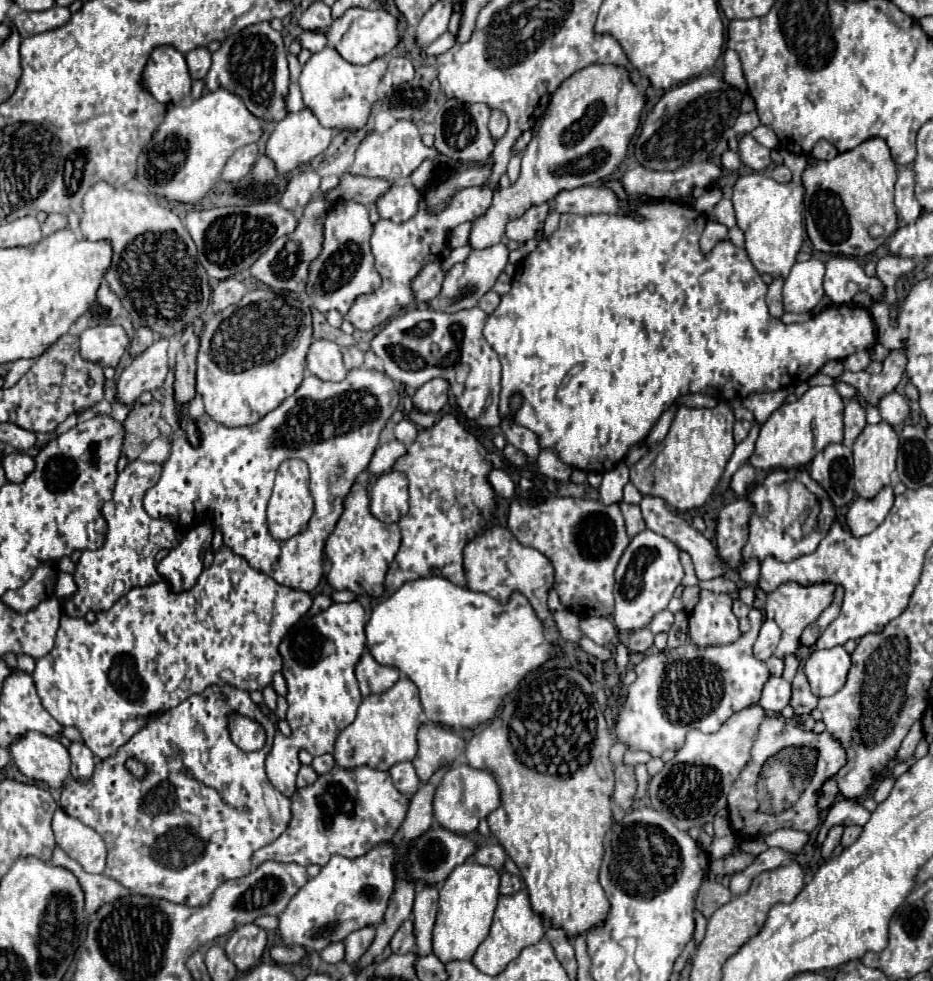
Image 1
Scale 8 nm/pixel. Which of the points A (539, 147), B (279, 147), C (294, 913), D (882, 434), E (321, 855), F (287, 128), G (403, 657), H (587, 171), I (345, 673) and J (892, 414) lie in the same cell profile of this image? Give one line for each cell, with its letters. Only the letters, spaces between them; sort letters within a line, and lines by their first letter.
A H
B F
C
D
E
G
I
J

